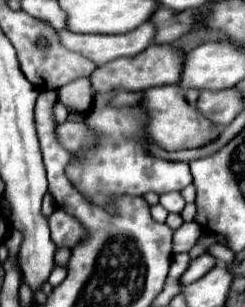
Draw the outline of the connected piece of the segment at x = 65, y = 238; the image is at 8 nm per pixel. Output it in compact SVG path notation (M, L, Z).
M56 210L52 212L52 216L48 218L48 226L50 226L50 234L52 234L52 242L58 248L74 248L78 246L84 238L86 238L86 228L68 212L64 210Z

